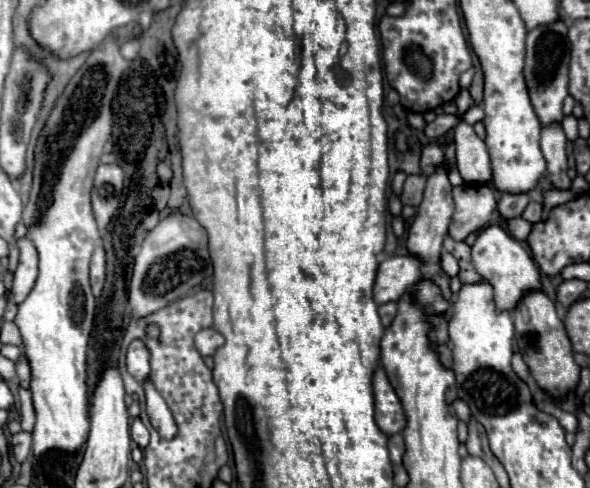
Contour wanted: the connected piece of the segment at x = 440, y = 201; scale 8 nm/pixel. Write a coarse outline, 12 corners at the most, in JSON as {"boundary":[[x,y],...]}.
{"boundary":[[447,166],[427,178],[423,202],[409,228],[407,248],[451,298],[439,266],[443,236],[453,216]]}

